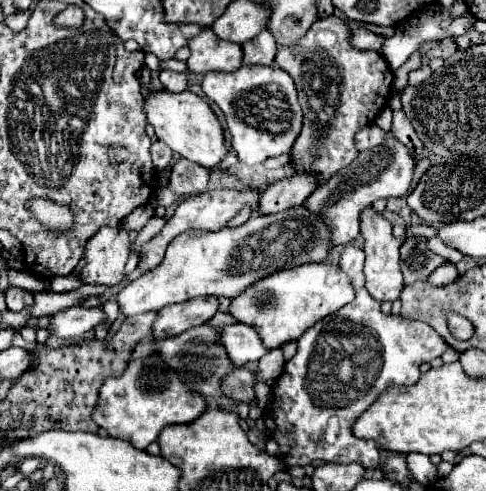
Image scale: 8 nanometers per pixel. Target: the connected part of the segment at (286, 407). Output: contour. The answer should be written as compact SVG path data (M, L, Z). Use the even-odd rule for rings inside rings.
M345 245L339 257L339 267L351 277L357 297L341 307L339 311L327 315L311 329L307 329L297 341L297 353L291 361L285 363L283 373L273 383L273 397L267 409L267 415L275 421L275 431L271 439L277 441L277 457L285 467L309 465L313 461L331 461L331 463L359 463L365 469L379 467L379 449L373 441L357 439L351 433L355 419L391 385L413 385L419 379L419 365L423 361L433 361L441 357L449 347L433 327L421 321L407 321L403 317L383 315L381 303L377 303L365 289L363 275L365 253L355 245Z

